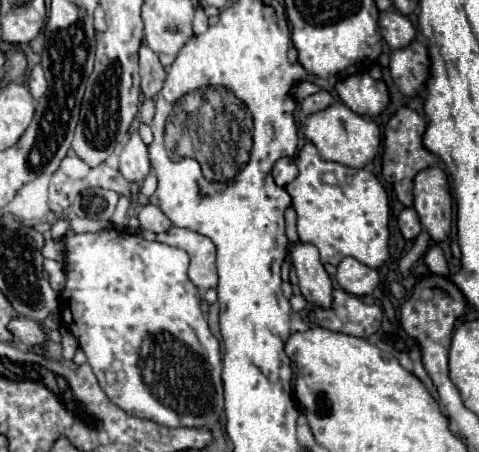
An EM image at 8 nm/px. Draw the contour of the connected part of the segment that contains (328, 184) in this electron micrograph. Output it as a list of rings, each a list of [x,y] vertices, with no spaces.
[[[308,142],[296,156],[296,166],[300,170],[298,178],[286,186],[286,192],[292,198],[292,206],[298,214],[298,236],[302,242],[310,242],[320,250],[320,260],[324,264],[338,266],[342,258],[352,256],[370,268],[378,268],[388,258],[388,196],[378,178],[364,168],[350,168],[338,162],[324,162],[318,156],[318,150],[312,142]]]

